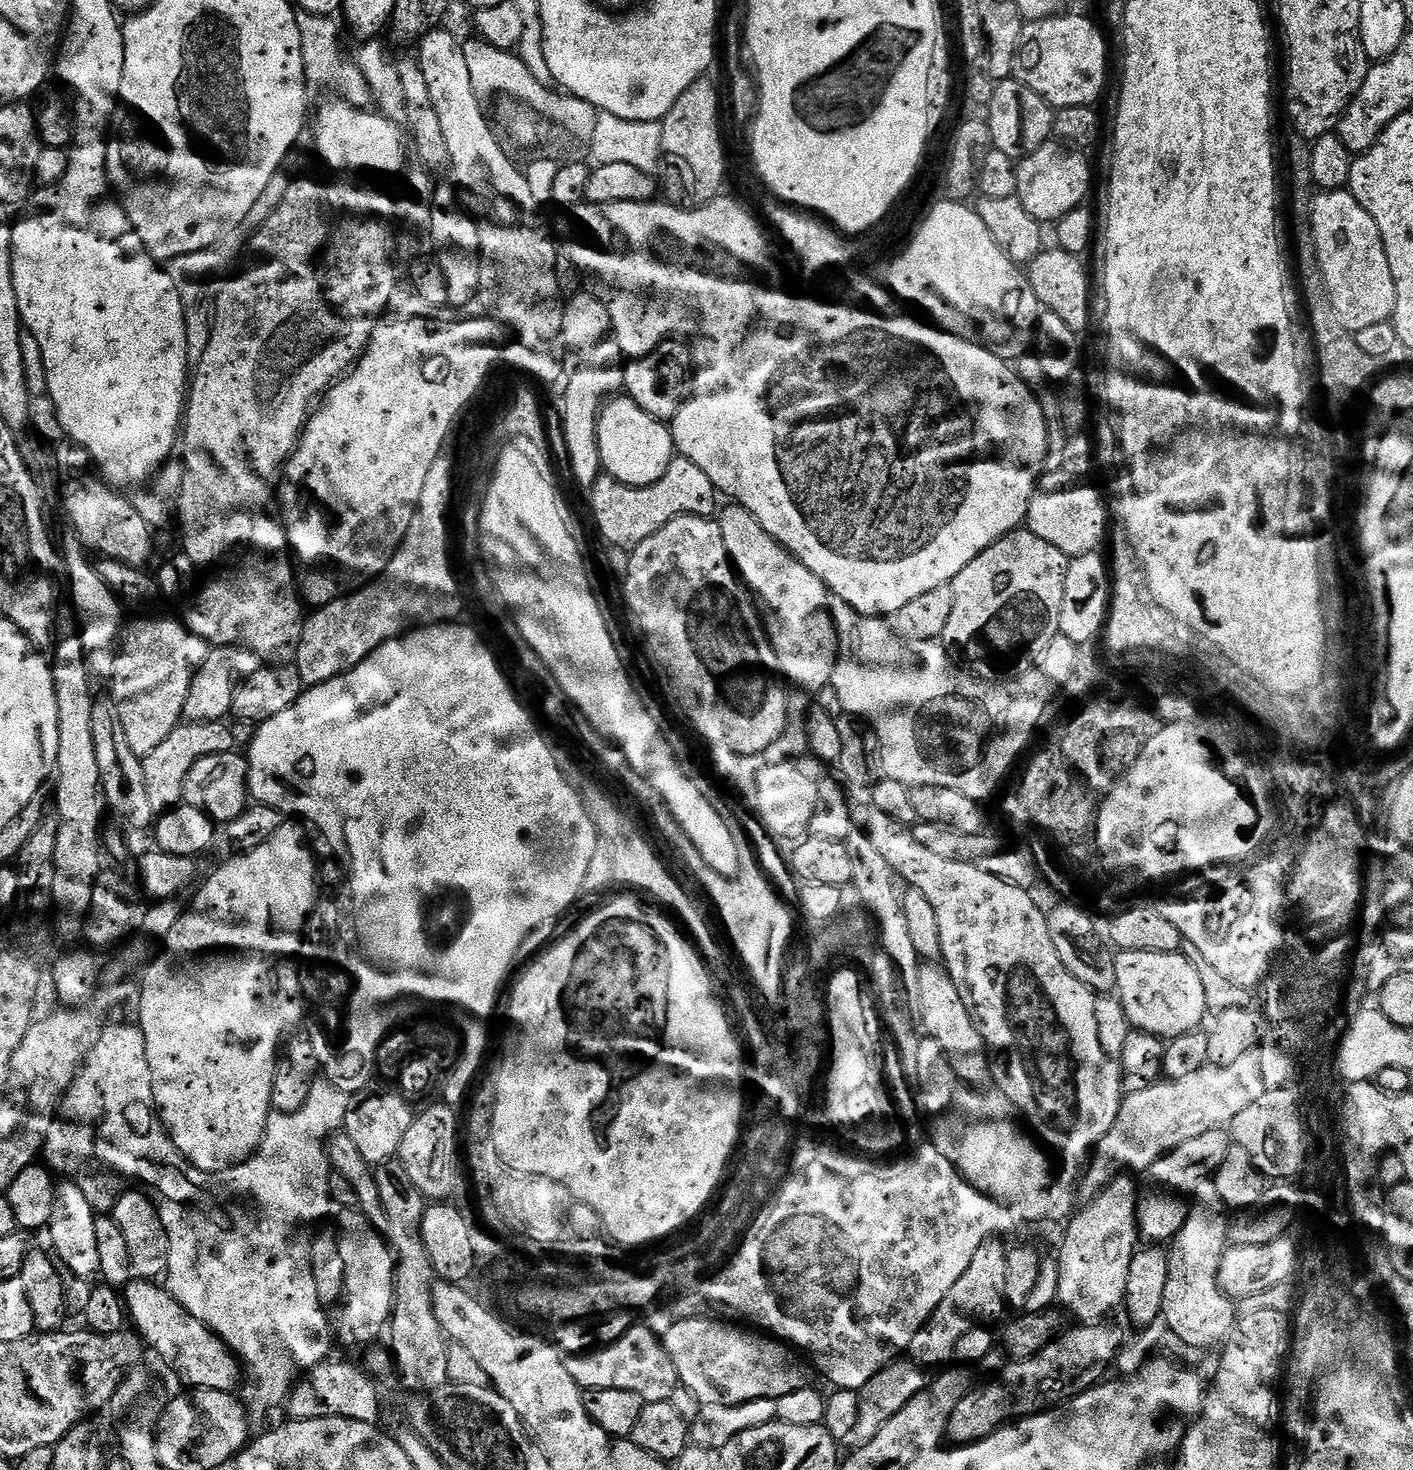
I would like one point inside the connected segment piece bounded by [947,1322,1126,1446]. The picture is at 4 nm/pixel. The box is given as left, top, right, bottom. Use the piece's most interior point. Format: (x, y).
(1076, 1360)

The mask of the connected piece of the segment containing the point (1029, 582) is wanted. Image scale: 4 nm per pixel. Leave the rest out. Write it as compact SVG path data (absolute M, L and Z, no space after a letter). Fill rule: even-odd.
M1027 530L1007 532L998 542L994 542L986 550L982 550L982 554L978 554L974 558L974 562L970 562L970 566L966 566L966 570L962 570L962 574L958 574L951 582L954 590L954 607L950 609L950 622L946 622L942 643L953 661L957 665L963 666L972 675L979 676L982 680L999 682L1028 671L1033 661L1043 654L1046 646L1050 646L1050 642L1060 631L1058 614L1062 614L1062 590L1066 586L1066 570L1068 569L1069 559L1066 554L1062 554L1062 550L1058 550L1058 546L1050 546L1050 542L1045 542L1042 538L1038 538L1038 534Z

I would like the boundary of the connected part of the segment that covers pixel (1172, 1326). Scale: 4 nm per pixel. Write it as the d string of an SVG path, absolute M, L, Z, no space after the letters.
M1215 1179L1198 1182L1186 1222L1167 1249L1168 1273L1166 1295L1162 1297L1162 1320L1168 1323L1169 1330L1182 1343L1192 1348L1223 1345L1238 1319L1237 1305L1231 1296L1220 1289L1218 1282L1218 1266L1222 1262L1225 1248L1230 1244L1229 1223L1230 1216L1218 1194Z

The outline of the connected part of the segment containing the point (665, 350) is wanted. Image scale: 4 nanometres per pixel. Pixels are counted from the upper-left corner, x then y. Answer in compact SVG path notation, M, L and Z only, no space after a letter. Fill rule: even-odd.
M665 342L655 348L649 356L632 358L624 364L623 391L634 402L638 402L638 406L642 406L642 410L646 410L646 414L670 422L688 401L694 379L693 364L694 361L687 343Z

